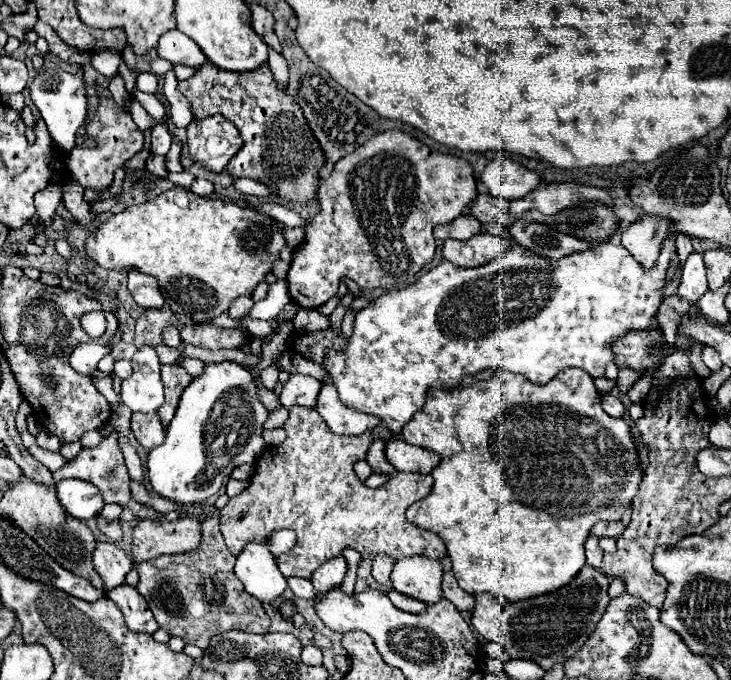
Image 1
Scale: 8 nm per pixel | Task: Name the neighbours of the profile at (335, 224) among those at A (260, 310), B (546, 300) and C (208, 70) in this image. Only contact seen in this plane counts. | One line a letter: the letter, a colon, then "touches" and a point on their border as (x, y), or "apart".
A: touches (288, 289)
B: touches (399, 285)
C: touches (316, 189)

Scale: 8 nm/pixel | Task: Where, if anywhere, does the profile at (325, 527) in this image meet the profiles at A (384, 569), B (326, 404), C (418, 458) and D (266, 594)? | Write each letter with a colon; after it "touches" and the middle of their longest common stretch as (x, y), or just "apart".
A: touches (387, 554)
B: touches (336, 432)
C: touches (414, 472)
D: touches (247, 543)

